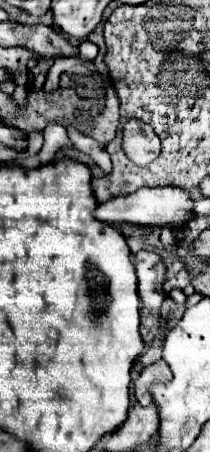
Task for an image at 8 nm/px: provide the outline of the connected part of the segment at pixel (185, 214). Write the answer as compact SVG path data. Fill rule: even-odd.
M142 187L130 195L124 197L112 197L106 203L98 205L94 211L94 219L98 221L108 221L110 225L118 225L118 223L134 223L134 225L166 225L166 223L176 223L178 225L178 239L184 237L184 225L186 221L194 219L194 211L192 211L192 199L188 197L188 193L184 189L178 187Z

